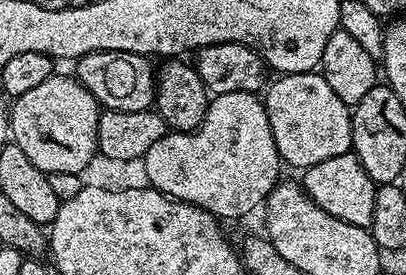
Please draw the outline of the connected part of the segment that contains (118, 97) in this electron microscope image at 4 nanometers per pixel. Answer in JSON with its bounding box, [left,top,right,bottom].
[74,51,156,111]

